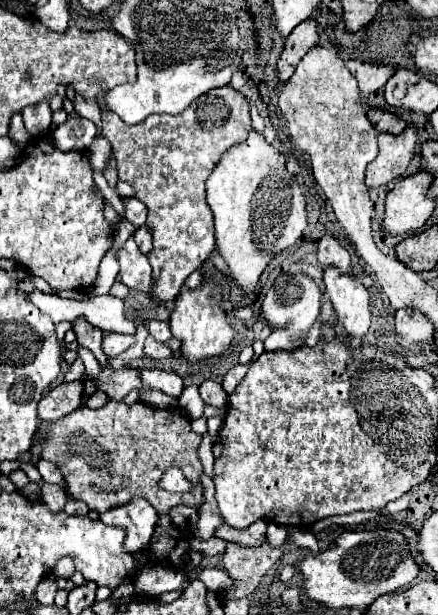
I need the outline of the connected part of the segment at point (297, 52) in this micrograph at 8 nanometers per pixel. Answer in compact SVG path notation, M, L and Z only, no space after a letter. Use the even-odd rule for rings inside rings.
M309 18L295 26L295 30L285 40L283 56L277 62L281 82L287 82L287 78L293 76L297 62L315 46L319 46L319 24L317 20Z

